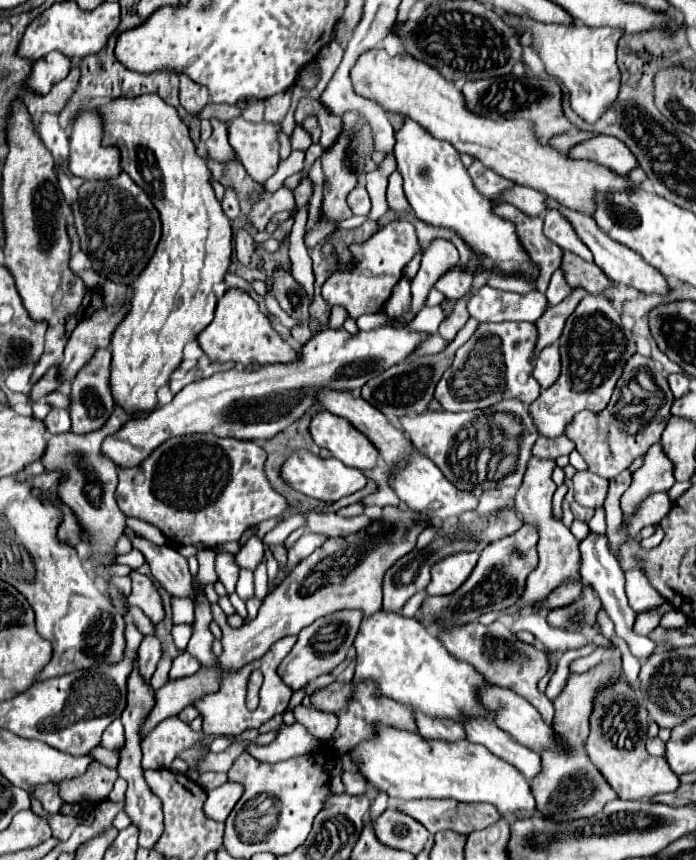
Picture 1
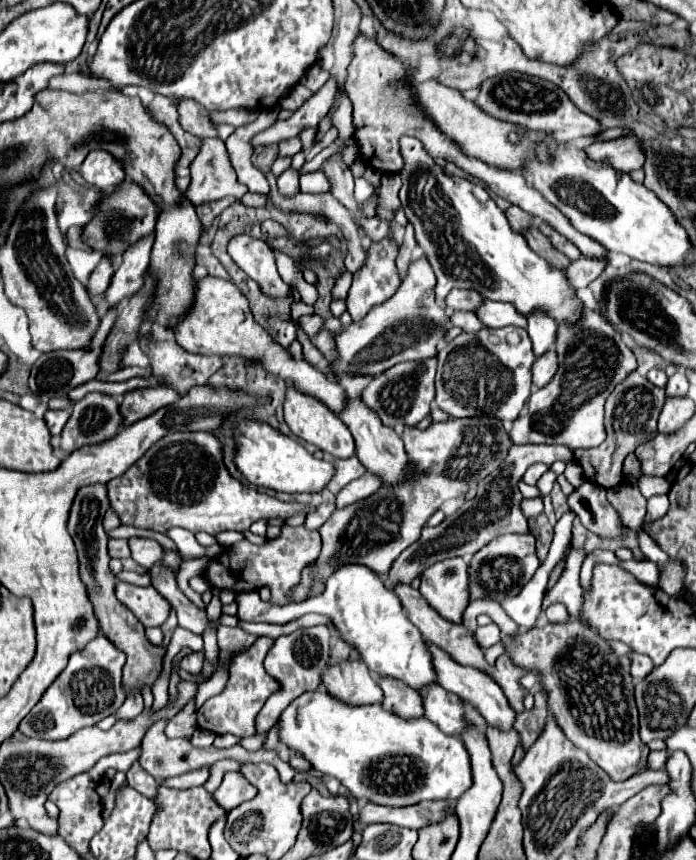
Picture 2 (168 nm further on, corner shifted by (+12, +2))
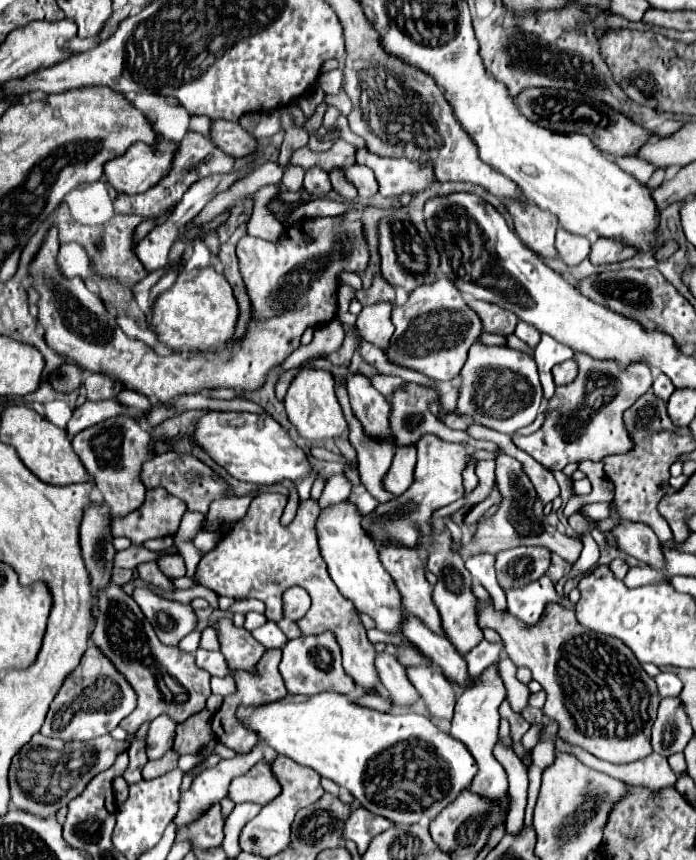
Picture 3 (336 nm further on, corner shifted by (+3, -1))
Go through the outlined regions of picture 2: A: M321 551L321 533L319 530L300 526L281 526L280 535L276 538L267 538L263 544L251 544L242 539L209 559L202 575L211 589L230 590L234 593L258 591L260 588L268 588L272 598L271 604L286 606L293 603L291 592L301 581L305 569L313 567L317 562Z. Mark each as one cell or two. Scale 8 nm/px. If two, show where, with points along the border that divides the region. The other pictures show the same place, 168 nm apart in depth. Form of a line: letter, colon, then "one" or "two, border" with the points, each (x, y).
A: one

